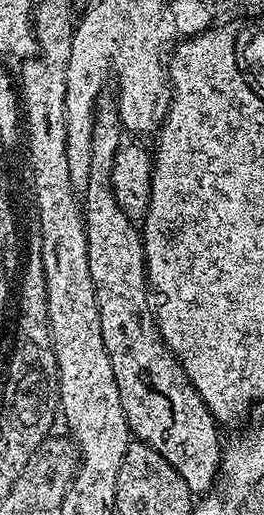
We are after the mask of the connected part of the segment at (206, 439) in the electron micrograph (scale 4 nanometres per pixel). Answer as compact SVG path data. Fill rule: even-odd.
M100 98L95 105L93 121L93 145L89 157L89 177L87 184L81 188L81 206L83 224L89 253L89 277L93 277L93 289L97 297L97 309L101 317L101 337L109 353L109 365L113 365L113 377L117 377L117 393L121 393L121 409L125 409L125 421L132 436L138 442L149 445L185 477L192 496L203 497L216 486L219 478L219 465L223 461L224 444L219 444L220 424L209 413L201 393L189 381L185 369L177 361L175 354L169 350L159 336L159 325L156 312L153 310L153 299L149 294L147 281L147 258L143 252L143 236L136 220L125 217L117 197L113 197L113 161L121 146L121 124L119 109L114 98Z

